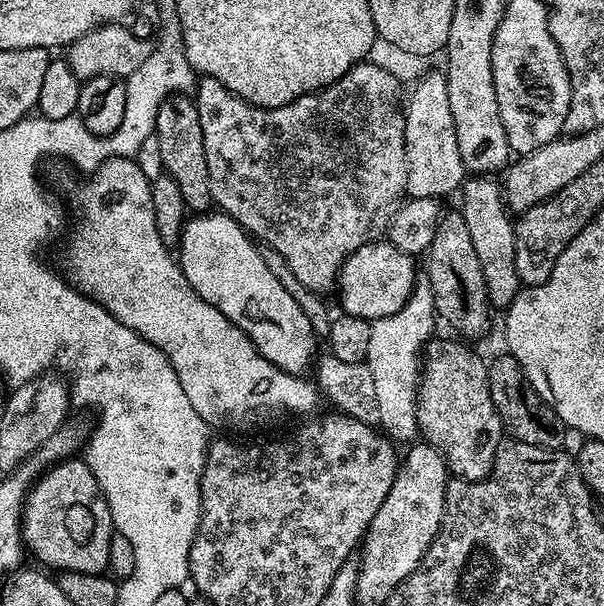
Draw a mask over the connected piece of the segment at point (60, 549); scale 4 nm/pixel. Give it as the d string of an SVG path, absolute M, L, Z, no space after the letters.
M70 457L54 463L34 482L25 496L25 507L21 511L21 537L24 546L38 559L45 569L54 567L54 572L74 571L88 575L100 575L109 566L111 537L115 533L111 509L95 481L95 473L86 465L84 458Z

